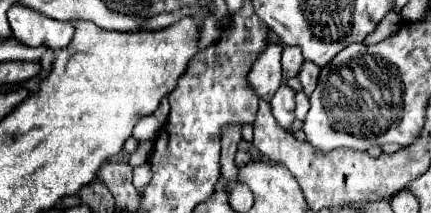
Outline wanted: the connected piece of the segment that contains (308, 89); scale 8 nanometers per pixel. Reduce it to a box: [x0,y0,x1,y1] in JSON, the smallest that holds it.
[298,61,320,95]

